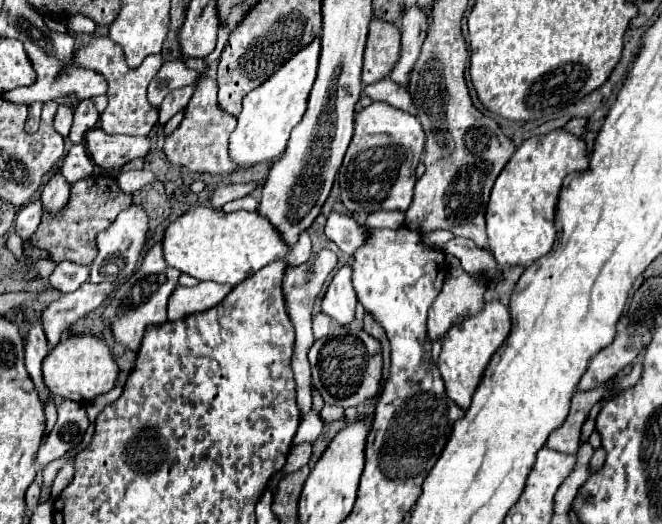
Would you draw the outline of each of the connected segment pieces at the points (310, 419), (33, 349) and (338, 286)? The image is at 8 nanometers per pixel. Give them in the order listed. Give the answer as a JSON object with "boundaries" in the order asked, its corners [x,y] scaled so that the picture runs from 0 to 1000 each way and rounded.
{"boundaries":[[[[467,784],[464,792],[458,792],[455,815],[452,815],[449,830],[446,830],[446,845],[455,845],[455,842],[473,845],[485,830],[485,819],[488,819],[485,796],[476,784]]],[[[47,613],[44,635],[38,647],[38,697],[41,697],[41,708],[44,708],[53,739],[56,739],[62,765],[74,761],[74,746],[65,739],[65,723],[62,723],[62,689],[68,685],[71,674],[74,674],[74,658],[71,658],[65,624],[59,613]]],[[[527,506],[515,510],[506,521],[506,529],[488,567],[488,578],[485,578],[488,597],[494,597],[512,620],[527,620],[536,609],[539,567],[530,548],[530,521],[533,521],[533,513]]]]}

